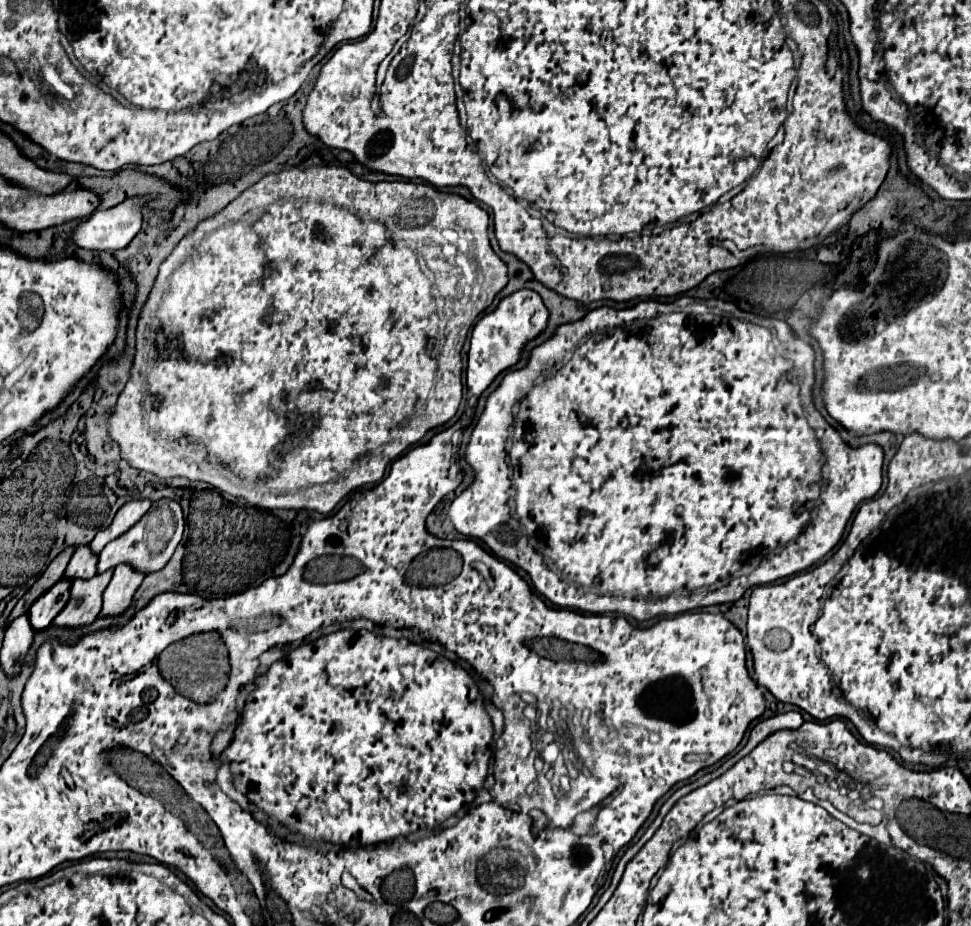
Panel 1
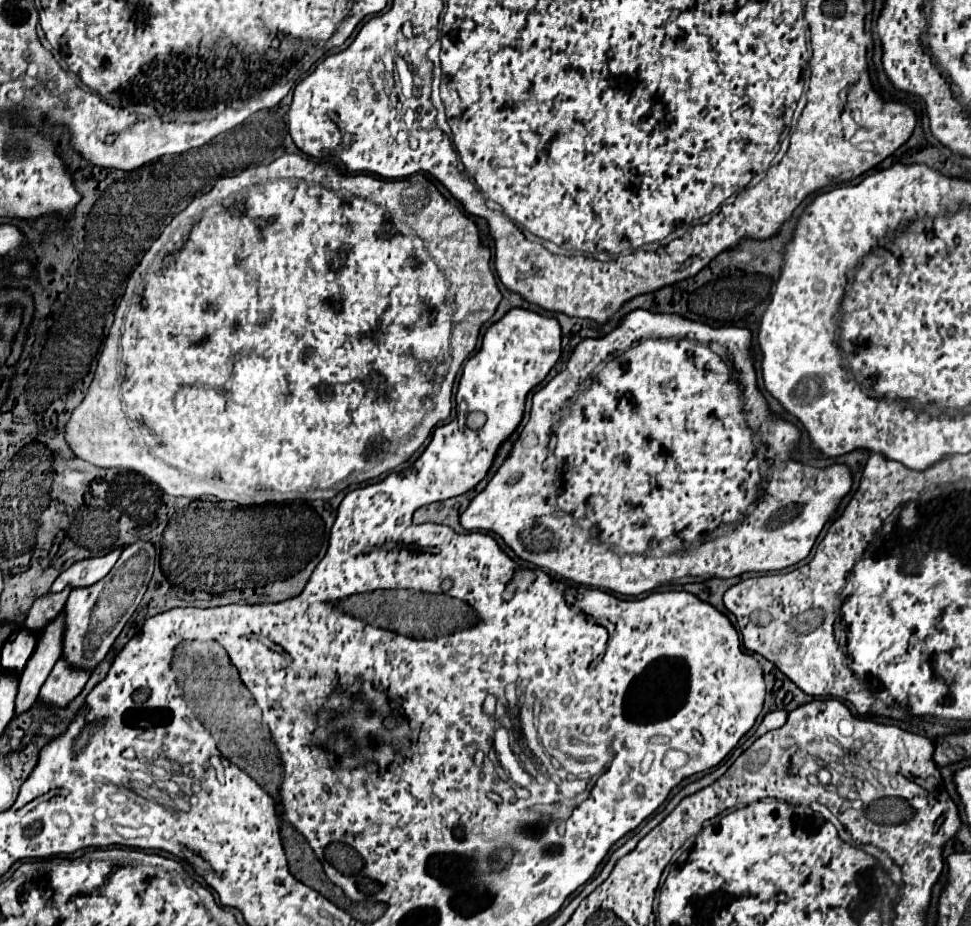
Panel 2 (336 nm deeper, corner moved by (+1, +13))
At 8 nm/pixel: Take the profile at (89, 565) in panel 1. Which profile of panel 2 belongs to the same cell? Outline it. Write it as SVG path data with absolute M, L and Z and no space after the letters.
M65 587L63 591L59 593L47 593L47 595L41 595L33 605L31 605L31 611L27 611L27 617L25 617L25 627L31 629L31 631L41 631L51 619L57 617L57 613L63 609L65 601L67 601L67 595L71 593L71 587Z

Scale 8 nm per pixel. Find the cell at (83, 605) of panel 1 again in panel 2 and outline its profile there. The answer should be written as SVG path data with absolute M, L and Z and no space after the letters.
M63 611L59 613L59 619L53 619L47 625L47 631L43 631L43 635L37 641L37 647L31 655L31 659L27 661L27 667L21 675L21 683L19 683L19 693L17 693L17 701L15 701L15 713L23 713L27 711L33 701L39 695L41 685L45 683L47 675L51 673L55 661L61 657L63 653Z

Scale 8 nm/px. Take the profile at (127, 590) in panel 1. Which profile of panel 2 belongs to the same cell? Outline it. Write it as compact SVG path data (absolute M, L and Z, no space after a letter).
M61 657L41 687L41 699L51 705L55 703L57 707L65 707L71 699L75 699L81 693L87 679L87 669L79 669L65 657Z

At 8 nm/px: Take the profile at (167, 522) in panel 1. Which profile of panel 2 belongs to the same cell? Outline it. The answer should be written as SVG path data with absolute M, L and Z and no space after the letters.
M147 541L131 543L115 563L115 567L97 583L89 587L75 587L67 599L63 655L77 667L93 671L107 655L113 641L135 613L155 567L155 545Z

